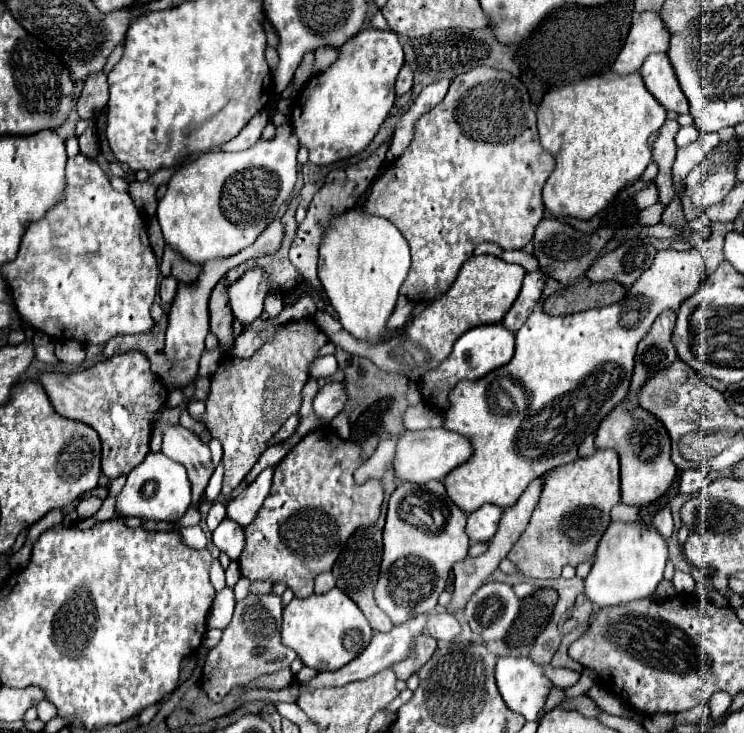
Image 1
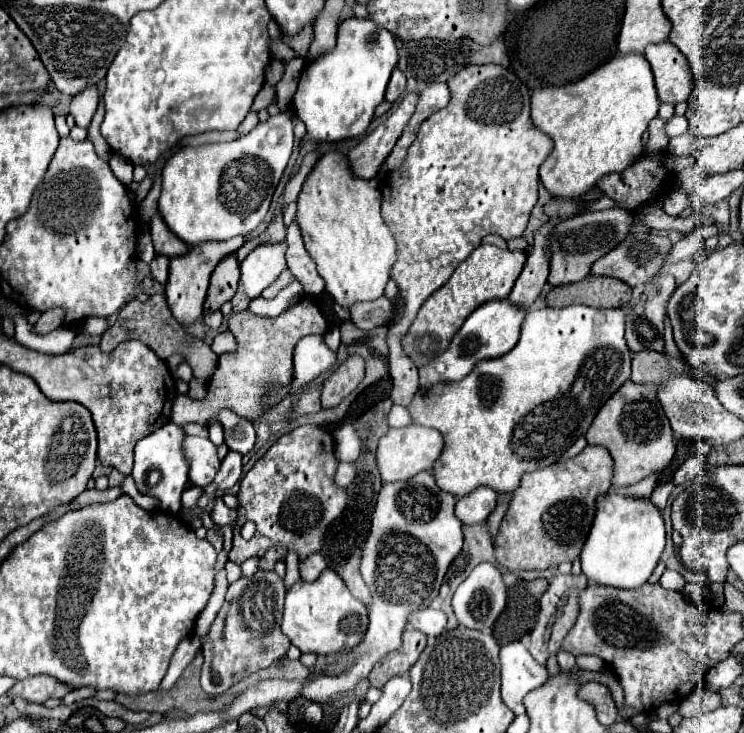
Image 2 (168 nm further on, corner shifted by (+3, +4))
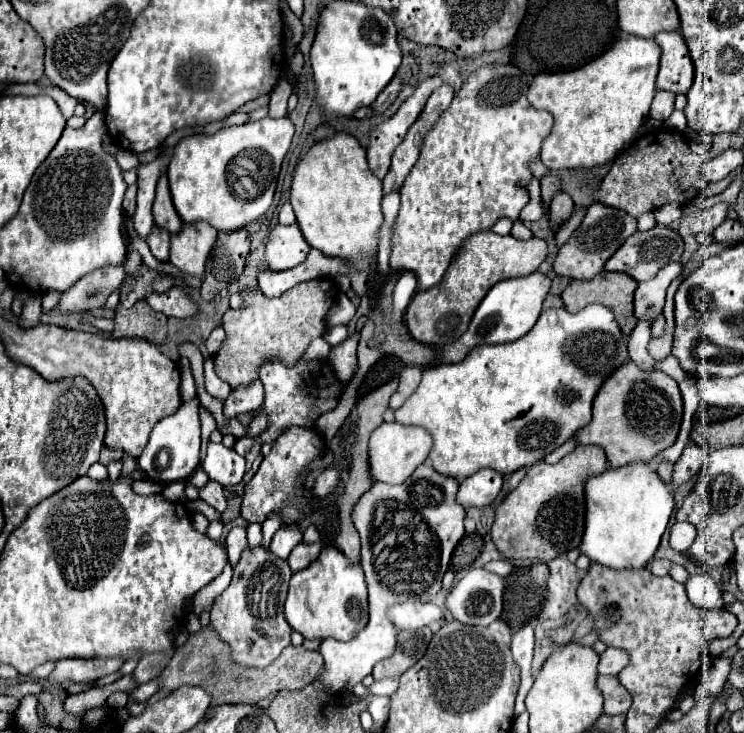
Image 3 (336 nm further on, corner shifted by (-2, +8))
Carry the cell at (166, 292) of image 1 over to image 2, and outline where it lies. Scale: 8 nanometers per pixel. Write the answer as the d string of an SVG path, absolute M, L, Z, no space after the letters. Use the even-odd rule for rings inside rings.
M156 255L154 261L150 263L152 277L154 277L160 285L164 285L166 279L168 279L168 263L170 263L170 259L166 259L166 257L162 257L162 255Z

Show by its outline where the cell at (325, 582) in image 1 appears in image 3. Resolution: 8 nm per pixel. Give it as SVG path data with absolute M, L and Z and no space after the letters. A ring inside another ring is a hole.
M299 543L293 551L291 551L291 555L287 557L287 563L289 563L289 567L291 567L291 571L295 573L295 571L301 571L301 569L305 569L309 563L313 563L317 557L319 557L319 551L321 551L321 543Z

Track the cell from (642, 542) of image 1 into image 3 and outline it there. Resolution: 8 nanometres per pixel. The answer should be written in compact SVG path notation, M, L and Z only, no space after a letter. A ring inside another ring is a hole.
M627 463L619 469L607 469L601 475L585 479L585 535L581 541L581 553L593 563L601 563L611 569L643 569L653 559L661 537L667 529L673 513L675 499L669 485L665 485L657 471L649 463Z

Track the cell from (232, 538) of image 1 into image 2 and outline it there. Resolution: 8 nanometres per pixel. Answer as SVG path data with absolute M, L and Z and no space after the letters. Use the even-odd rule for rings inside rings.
M216 499L216 505L214 505L210 517L214 519L216 525L228 525L228 527L234 527L234 523L236 523L236 509L228 509L228 507L224 505L222 499Z

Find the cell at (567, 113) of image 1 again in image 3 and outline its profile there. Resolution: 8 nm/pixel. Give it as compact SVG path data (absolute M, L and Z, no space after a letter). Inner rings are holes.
M621 37L617 39L603 55L585 63L583 67L571 71L557 71L557 73L539 73L533 77L529 85L527 99L535 109L545 109L553 115L553 129L543 139L541 145L541 161L547 169L571 169L571 167L585 167L591 169L595 165L603 165L615 159L625 147L635 141L639 125L649 117L649 107L655 95L655 79L659 71L659 55L661 49L657 47L655 39L637 39Z

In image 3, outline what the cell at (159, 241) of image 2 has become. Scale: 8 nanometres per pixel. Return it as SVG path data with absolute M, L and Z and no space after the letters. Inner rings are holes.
M161 173L159 181L157 181L157 195L155 195L155 201L153 201L153 217L155 217L155 223L159 227L167 229L171 235L179 233L179 229L183 225L181 217L177 215L177 211L173 207L171 195L169 195L167 173Z

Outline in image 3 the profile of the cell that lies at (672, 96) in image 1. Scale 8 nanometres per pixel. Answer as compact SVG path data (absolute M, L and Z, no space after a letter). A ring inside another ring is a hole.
M661 31L655 35L655 41L663 51L657 75L657 89L687 93L693 85L695 69L683 35L679 31Z

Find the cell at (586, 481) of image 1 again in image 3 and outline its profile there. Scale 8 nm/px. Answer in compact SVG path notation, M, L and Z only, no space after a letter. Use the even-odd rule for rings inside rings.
M577 445L559 463L533 463L523 481L497 505L493 521L493 543L507 559L551 561L579 547L585 529L583 485L589 475L607 469L607 457L599 445Z

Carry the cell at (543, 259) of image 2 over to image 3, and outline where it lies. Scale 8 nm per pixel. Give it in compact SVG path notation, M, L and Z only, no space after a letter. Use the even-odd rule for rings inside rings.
M557 191L553 201L551 201L551 217L559 223L567 221L569 215L573 213L573 199L565 191Z

